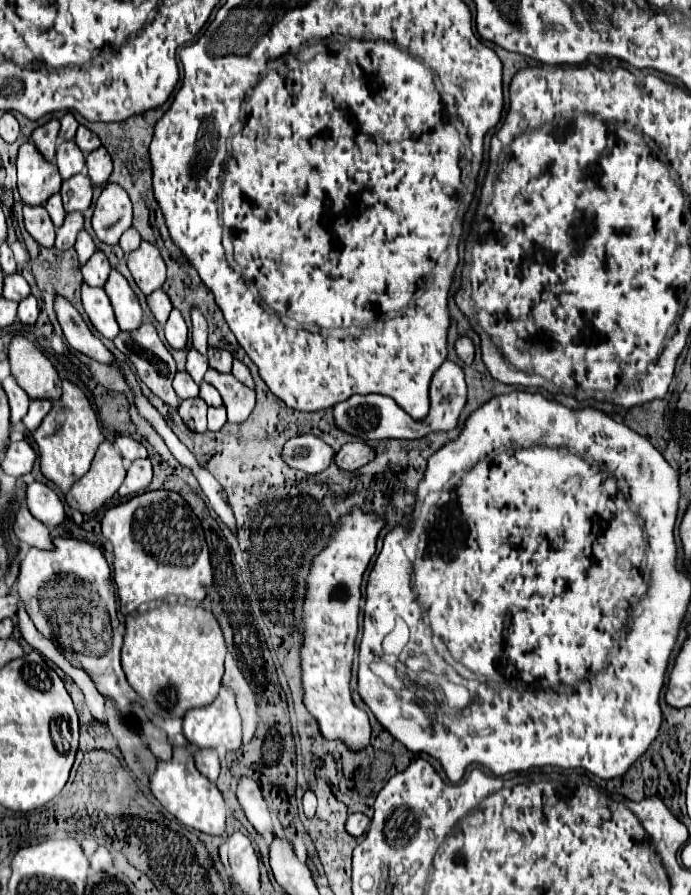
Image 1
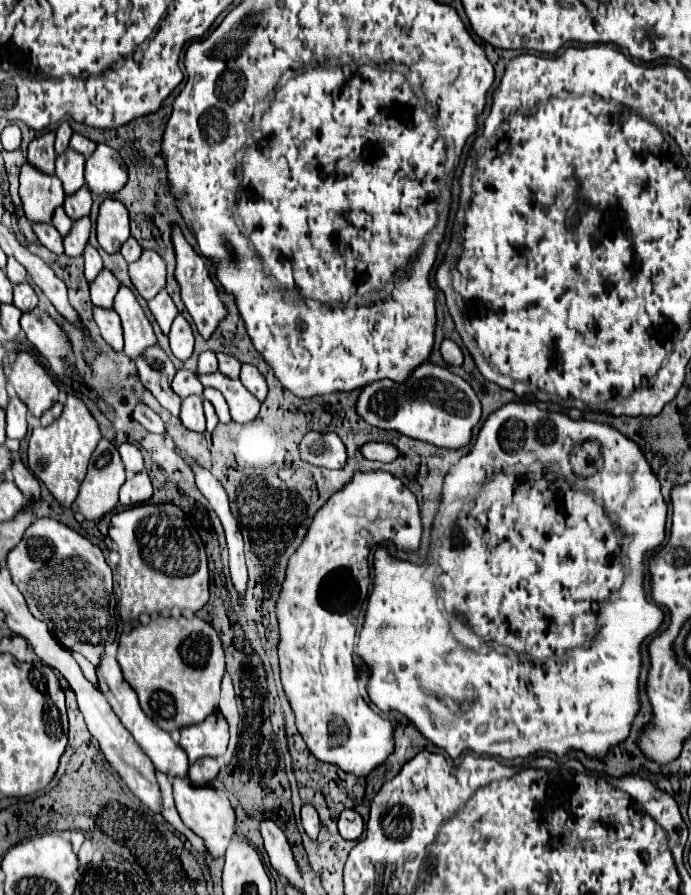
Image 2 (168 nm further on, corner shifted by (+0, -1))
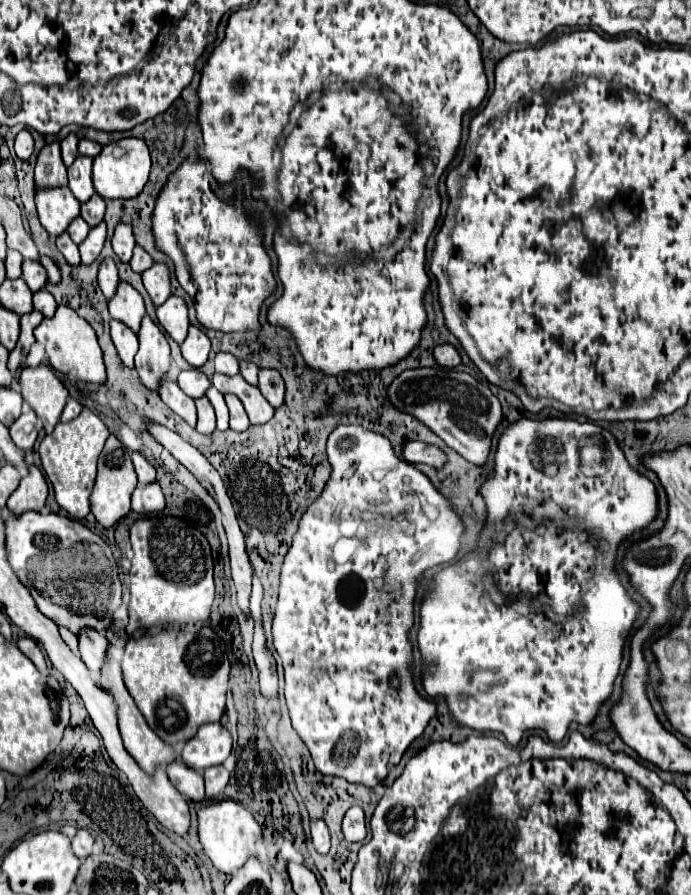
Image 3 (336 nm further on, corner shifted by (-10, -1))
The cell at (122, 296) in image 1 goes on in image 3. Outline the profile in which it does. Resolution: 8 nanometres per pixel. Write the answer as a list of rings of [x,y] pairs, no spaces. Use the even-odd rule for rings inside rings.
[[[145,316],[139,330],[139,352],[135,354],[135,370],[145,388],[157,392],[163,376],[169,372],[171,352],[167,338],[155,326],[155,322]]]

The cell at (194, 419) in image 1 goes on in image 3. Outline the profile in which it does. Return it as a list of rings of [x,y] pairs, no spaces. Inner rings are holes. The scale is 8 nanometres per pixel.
[[[201,396],[199,400],[195,400],[197,404],[197,412],[199,412],[199,422],[197,422],[197,430],[201,434],[211,434],[215,430],[215,412],[211,402],[207,400],[207,396]]]

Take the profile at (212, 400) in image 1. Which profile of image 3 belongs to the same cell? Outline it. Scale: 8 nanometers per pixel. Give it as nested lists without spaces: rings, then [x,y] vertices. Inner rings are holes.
[[[225,394],[225,402],[227,402],[229,412],[231,412],[231,430],[237,430],[237,432],[247,430],[251,426],[251,422],[249,422],[249,416],[247,416],[241,400],[231,396],[231,394]]]

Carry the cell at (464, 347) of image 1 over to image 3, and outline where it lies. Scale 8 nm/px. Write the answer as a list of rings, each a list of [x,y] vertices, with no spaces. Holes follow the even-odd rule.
[[[441,344],[433,348],[433,358],[437,360],[439,366],[447,366],[447,368],[455,368],[461,364],[461,356],[459,352],[451,346],[451,344]]]

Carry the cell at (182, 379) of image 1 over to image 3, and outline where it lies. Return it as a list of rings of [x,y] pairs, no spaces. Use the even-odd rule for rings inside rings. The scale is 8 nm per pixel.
[[[187,370],[187,372],[179,372],[177,376],[177,384],[179,388],[191,396],[191,398],[199,398],[199,396],[205,396],[207,388],[211,386],[209,378],[201,372],[201,370]]]

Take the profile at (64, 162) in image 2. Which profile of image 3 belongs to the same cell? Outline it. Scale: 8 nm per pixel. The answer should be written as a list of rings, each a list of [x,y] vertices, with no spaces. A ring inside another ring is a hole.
[[[77,156],[69,166],[69,190],[79,202],[85,202],[95,194],[91,182],[91,164],[93,160],[89,156]]]

